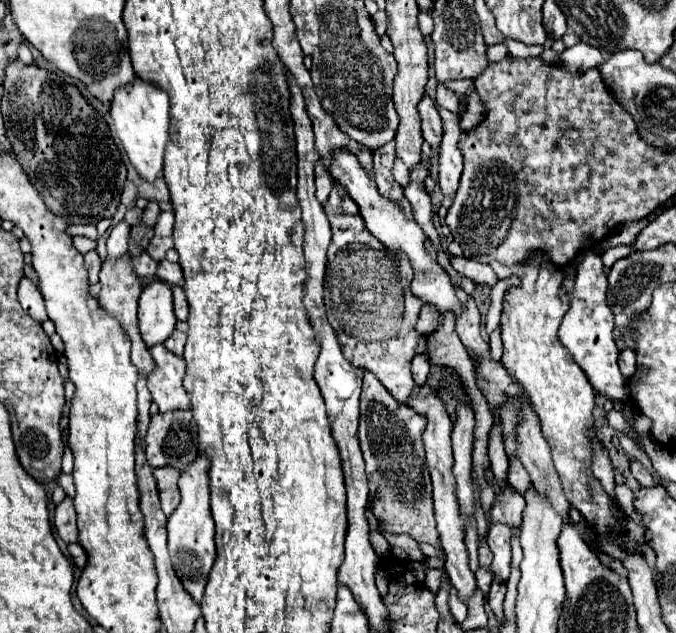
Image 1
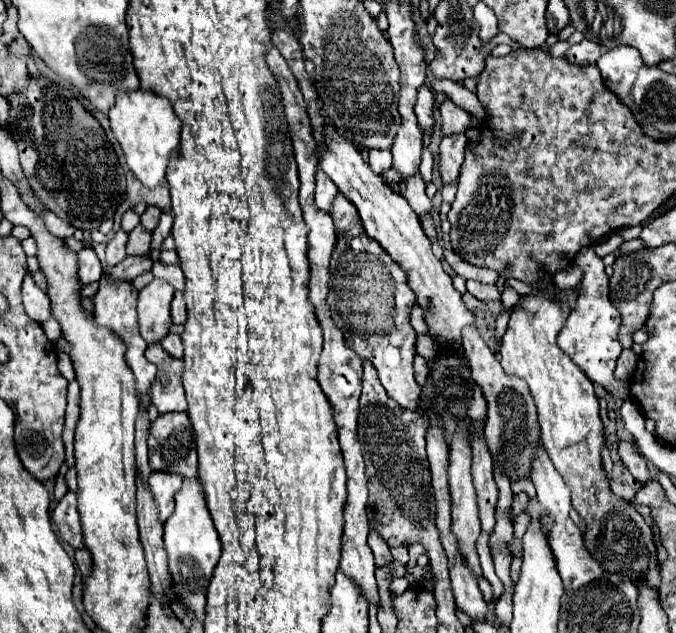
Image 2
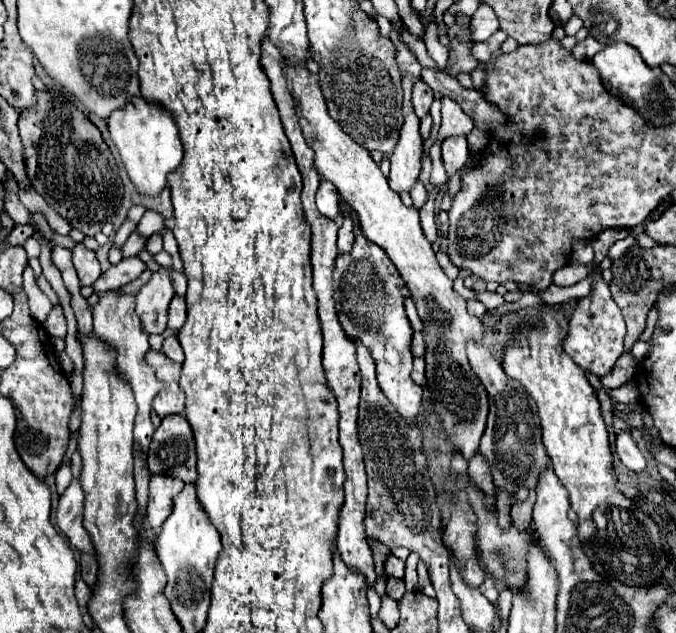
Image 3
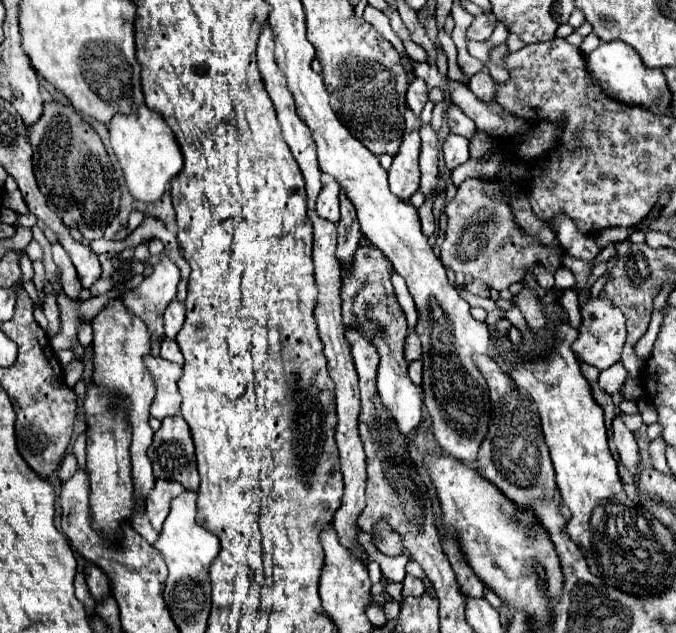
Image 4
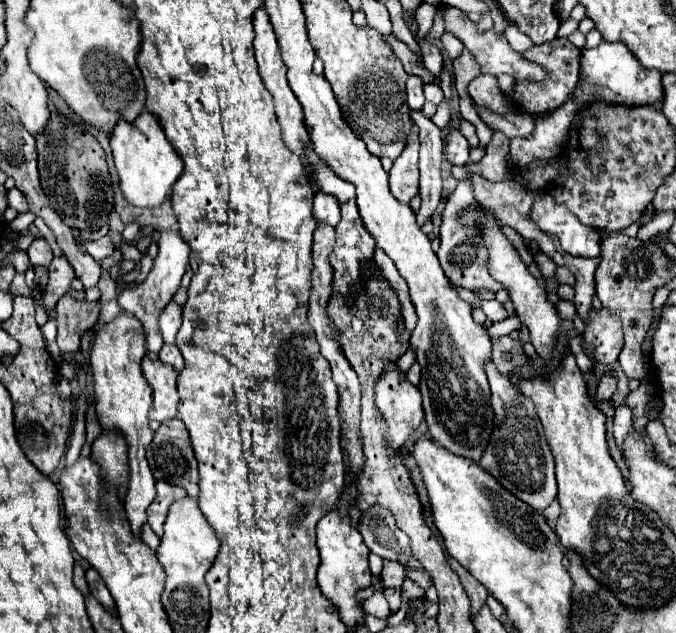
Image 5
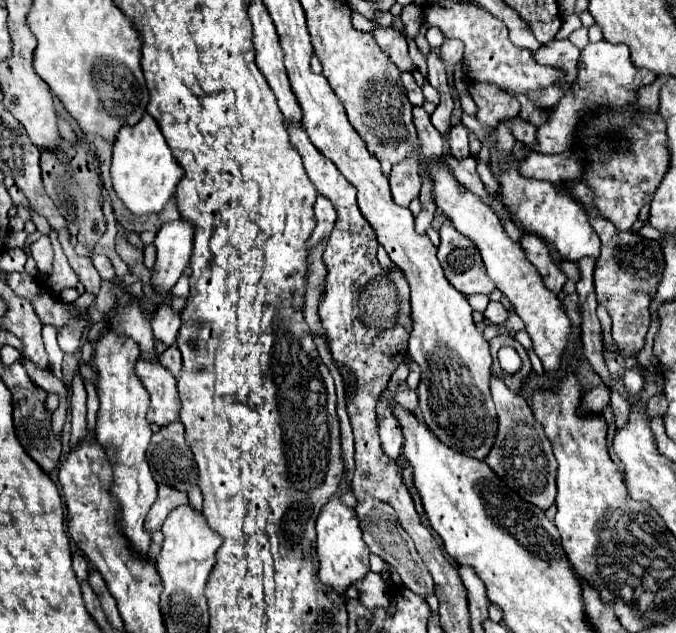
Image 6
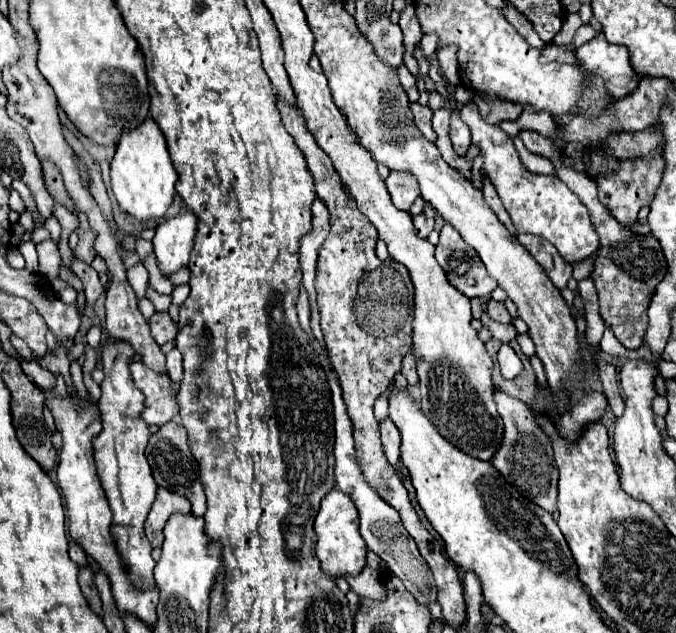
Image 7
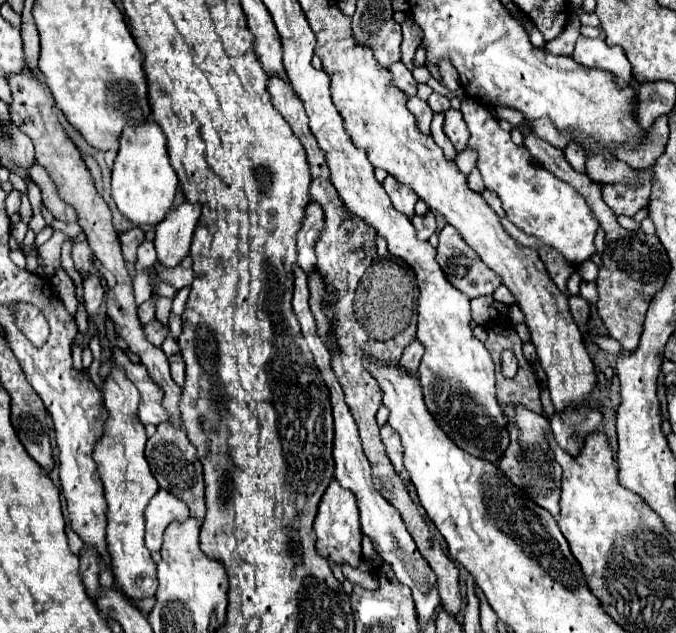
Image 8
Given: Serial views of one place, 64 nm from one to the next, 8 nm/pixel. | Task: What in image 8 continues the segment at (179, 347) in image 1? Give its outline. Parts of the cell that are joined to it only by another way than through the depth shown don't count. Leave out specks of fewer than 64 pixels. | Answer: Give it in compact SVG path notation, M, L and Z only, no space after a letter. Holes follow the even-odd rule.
M174 354L168 358L168 364L170 364L170 372L172 372L172 380L182 386L184 384L184 360L180 354Z

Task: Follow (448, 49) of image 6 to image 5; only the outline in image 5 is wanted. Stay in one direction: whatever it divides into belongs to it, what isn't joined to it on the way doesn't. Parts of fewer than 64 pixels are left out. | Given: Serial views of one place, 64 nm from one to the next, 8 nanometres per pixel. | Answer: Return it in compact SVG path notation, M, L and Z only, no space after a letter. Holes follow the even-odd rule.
M448 30L442 34L442 44L444 44L444 48L446 48L446 52L448 52L450 58L456 58L462 52L462 48L464 48L462 42Z

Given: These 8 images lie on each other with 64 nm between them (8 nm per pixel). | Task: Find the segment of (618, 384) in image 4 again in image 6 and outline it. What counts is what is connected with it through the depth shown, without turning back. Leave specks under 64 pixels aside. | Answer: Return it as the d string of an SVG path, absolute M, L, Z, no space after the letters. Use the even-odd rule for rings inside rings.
M600 384L598 388L590 390L584 396L584 400L582 400L582 414L586 414L586 412L600 414L606 404L610 404L610 390L608 390L606 384Z

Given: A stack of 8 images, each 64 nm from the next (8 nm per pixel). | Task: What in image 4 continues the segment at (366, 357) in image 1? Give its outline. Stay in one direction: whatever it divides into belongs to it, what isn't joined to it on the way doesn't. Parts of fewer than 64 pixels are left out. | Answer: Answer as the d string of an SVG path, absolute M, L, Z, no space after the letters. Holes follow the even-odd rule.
M362 238L358 252L352 258L352 266L346 270L342 268L342 278L340 278L342 280L342 286L340 286L342 320L348 328L356 326L356 330L360 330L364 338L376 346L380 354L378 394L384 406L390 410L392 418L396 420L400 432L410 434L420 424L420 418L422 418L422 388L408 378L408 362L404 358L408 324L396 300L394 286L390 282L392 274L394 274L394 268L390 260L366 238Z

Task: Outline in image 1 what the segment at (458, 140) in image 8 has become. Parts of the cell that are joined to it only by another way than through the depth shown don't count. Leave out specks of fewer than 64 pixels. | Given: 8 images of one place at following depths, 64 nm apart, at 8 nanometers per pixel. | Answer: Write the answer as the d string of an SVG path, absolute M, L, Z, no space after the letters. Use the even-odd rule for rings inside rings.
M436 107L444 122L444 138L442 138L442 148L440 148L440 176L438 176L438 186L444 196L454 196L458 190L460 174L462 174L462 154L458 150L458 136L460 136L460 126L458 126L458 116L442 107Z

